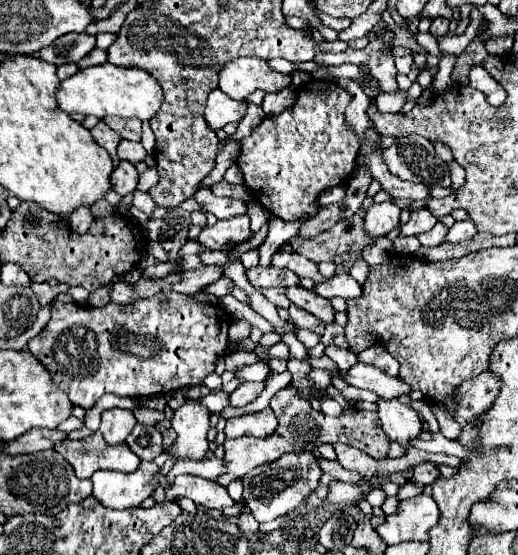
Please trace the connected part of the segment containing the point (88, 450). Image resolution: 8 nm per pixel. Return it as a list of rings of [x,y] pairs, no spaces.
[[[99,431],[79,441],[67,439],[57,443],[55,451],[69,461],[79,479],[89,479],[99,469],[133,473],[141,463],[141,459],[129,449],[127,443],[109,445]]]

